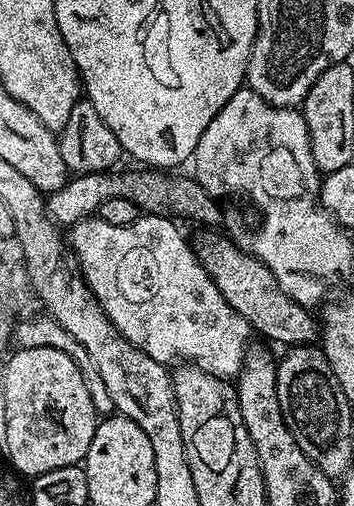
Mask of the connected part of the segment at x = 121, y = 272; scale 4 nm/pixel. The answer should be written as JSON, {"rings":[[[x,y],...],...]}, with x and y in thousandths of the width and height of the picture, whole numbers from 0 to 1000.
{"rings":[[[410,419],[381,435],[381,443],[336,451],[266,427],[212,441],[192,457],[189,478],[223,528],[226,547],[280,593],[314,640],[373,684],[441,715],[559,723],[576,739],[638,751],[667,749],[692,702],[709,690],[709,646],[675,617],[664,617],[664,609],[653,609],[653,601],[641,601],[641,593],[630,593],[619,569],[607,569],[607,553],[596,553],[559,514],[554,492],[540,478],[534,486],[497,443],[486,429]]]}

